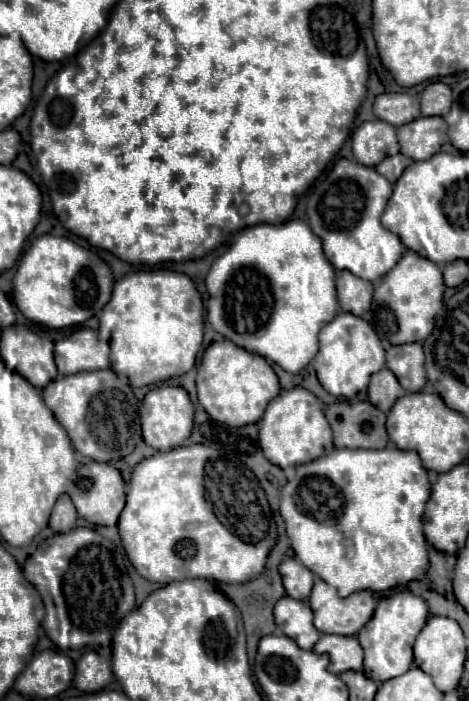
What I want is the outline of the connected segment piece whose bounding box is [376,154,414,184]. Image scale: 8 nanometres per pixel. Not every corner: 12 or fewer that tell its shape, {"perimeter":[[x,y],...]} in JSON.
{"perimeter":[[402,154],[384,158],[376,166],[390,184],[414,162]]}

